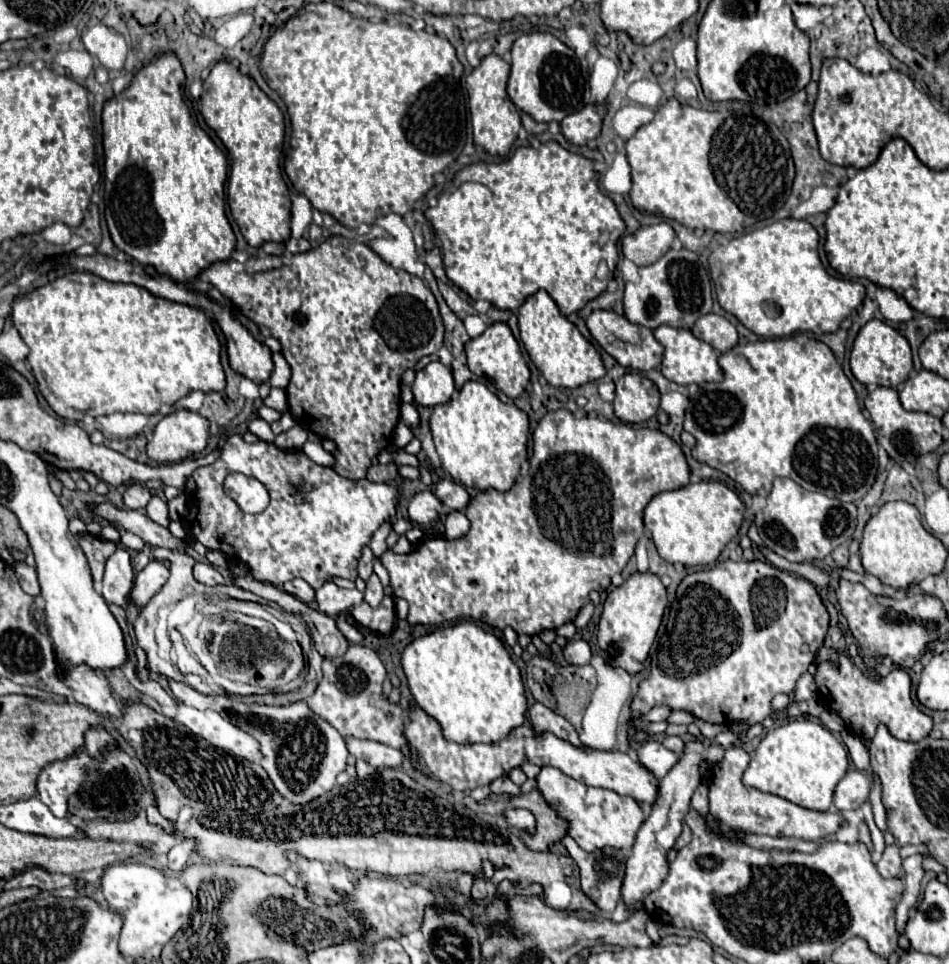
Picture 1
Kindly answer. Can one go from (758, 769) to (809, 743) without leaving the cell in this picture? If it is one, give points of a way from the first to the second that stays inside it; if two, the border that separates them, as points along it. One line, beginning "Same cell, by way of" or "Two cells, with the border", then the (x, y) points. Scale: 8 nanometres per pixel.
Same cell, by way of (786, 759), (809, 748)

